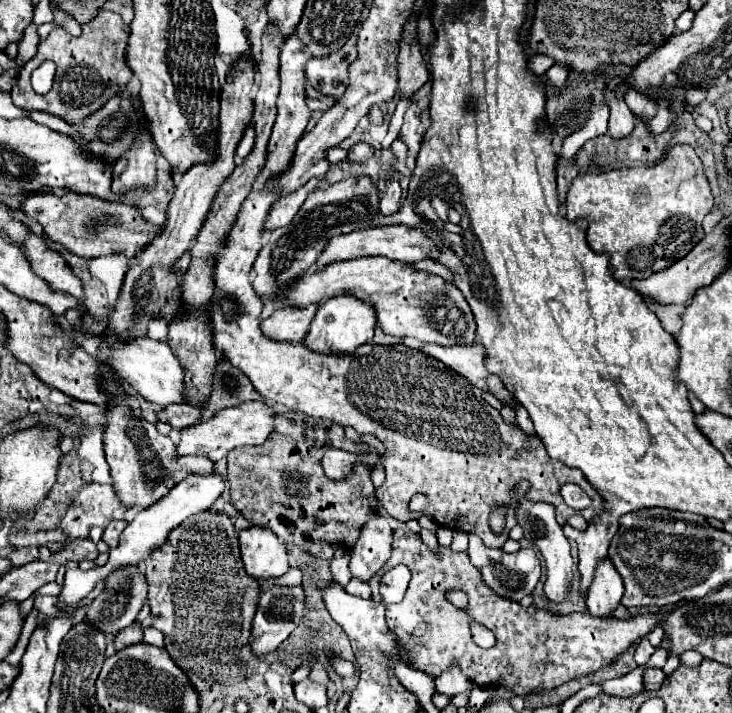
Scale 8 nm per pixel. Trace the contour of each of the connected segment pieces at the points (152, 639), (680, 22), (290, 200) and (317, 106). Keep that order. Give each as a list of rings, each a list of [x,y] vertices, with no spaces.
[[[144,627],[142,633],[144,633],[144,641],[146,641],[146,643],[156,645],[156,647],[164,647],[164,637],[162,637],[162,633],[160,633],[158,629],[154,629],[154,627]]]
[[[686,9],[678,19],[676,19],[676,31],[678,33],[684,33],[692,27],[692,19],[694,19],[694,11],[692,9]]]
[[[310,179],[310,181],[306,181],[298,191],[292,191],[290,195],[280,197],[280,199],[272,205],[272,209],[270,209],[270,215],[268,215],[268,219],[266,219],[266,231],[274,231],[274,229],[278,229],[278,227],[288,225],[288,223],[294,219],[294,215],[298,213],[298,209],[302,207],[302,203],[304,203],[304,199],[308,197],[308,193],[314,191],[320,181],[322,181],[322,179]]]
[[[311,85],[306,86],[306,97],[307,105],[312,111],[323,111],[325,112],[329,108],[331,108],[334,104],[336,99],[331,96],[325,96],[317,89],[314,89]]]

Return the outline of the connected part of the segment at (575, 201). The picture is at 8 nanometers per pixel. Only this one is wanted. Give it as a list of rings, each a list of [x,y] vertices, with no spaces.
[[[674,145],[660,163],[652,167],[626,167],[604,173],[578,175],[566,197],[566,219],[586,219],[588,231],[586,241],[592,251],[608,253],[612,257],[612,275],[618,281],[646,279],[656,271],[662,271],[688,255],[698,241],[702,241],[702,219],[712,209],[714,199],[702,171],[702,163],[690,145]]]

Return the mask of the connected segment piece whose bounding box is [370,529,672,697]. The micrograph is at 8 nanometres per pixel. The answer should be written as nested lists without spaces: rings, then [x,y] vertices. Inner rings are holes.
[[[408,529],[394,531],[392,557],[370,579],[372,601],[378,603],[382,601],[378,591],[380,579],[388,569],[396,567],[398,563],[410,569],[412,579],[404,599],[398,605],[386,605],[386,623],[390,631],[398,635],[398,641],[410,651],[412,667],[414,669],[418,667],[420,671],[438,677],[452,663],[458,663],[464,675],[474,685],[480,687],[504,685],[522,697],[530,693],[550,691],[556,685],[590,675],[600,667],[614,663],[618,655],[622,655],[632,643],[646,637],[654,627],[664,625],[666,615],[672,611],[668,607],[662,607],[656,613],[634,615],[630,619],[614,619],[614,617],[594,619],[590,613],[572,613],[556,617],[536,607],[532,607],[530,611],[518,603],[494,595],[494,591],[490,591],[482,583],[480,571],[472,567],[466,553],[454,553],[448,547],[440,547],[438,557],[432,551],[428,551],[420,535]],[[436,559],[444,561],[446,569],[442,567],[442,563],[436,563]],[[452,577],[456,577],[454,583]],[[458,577],[460,577],[460,589],[466,591],[470,599],[466,611],[454,607],[444,597],[446,589],[458,585]],[[470,619],[482,623],[494,633],[496,645],[492,649],[480,649],[472,641],[468,627]]]

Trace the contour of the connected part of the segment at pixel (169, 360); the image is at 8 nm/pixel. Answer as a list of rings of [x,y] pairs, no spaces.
[[[150,337],[116,339],[116,343],[110,347],[100,343],[96,359],[106,363],[122,381],[130,383],[138,391],[138,395],[142,395],[146,401],[152,401],[160,407],[168,407],[172,403],[184,403],[182,367],[166,343],[154,341]]]

